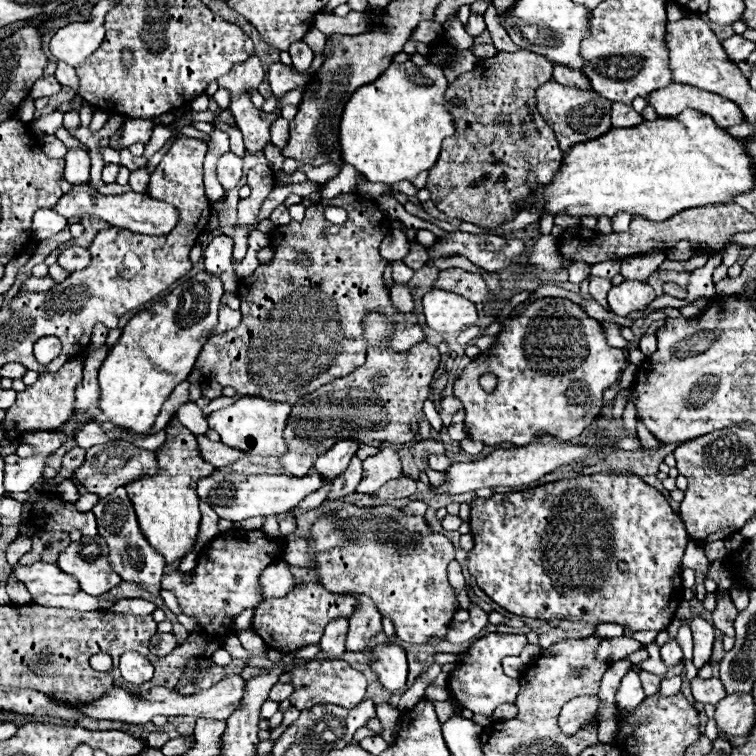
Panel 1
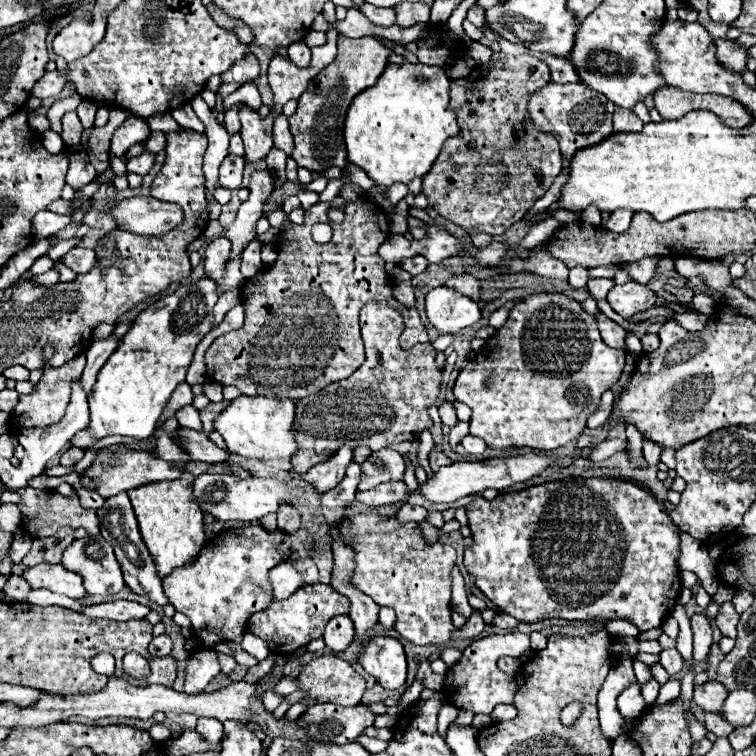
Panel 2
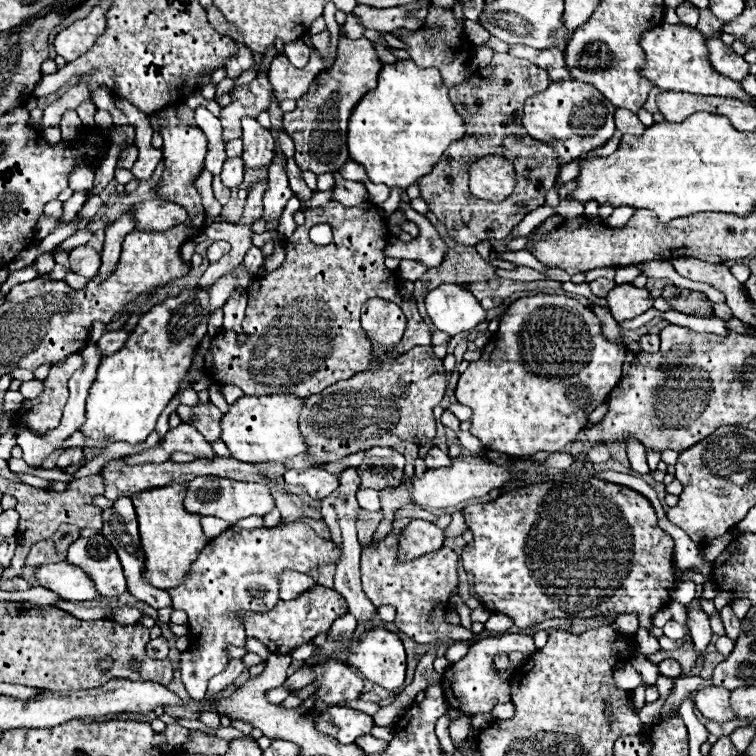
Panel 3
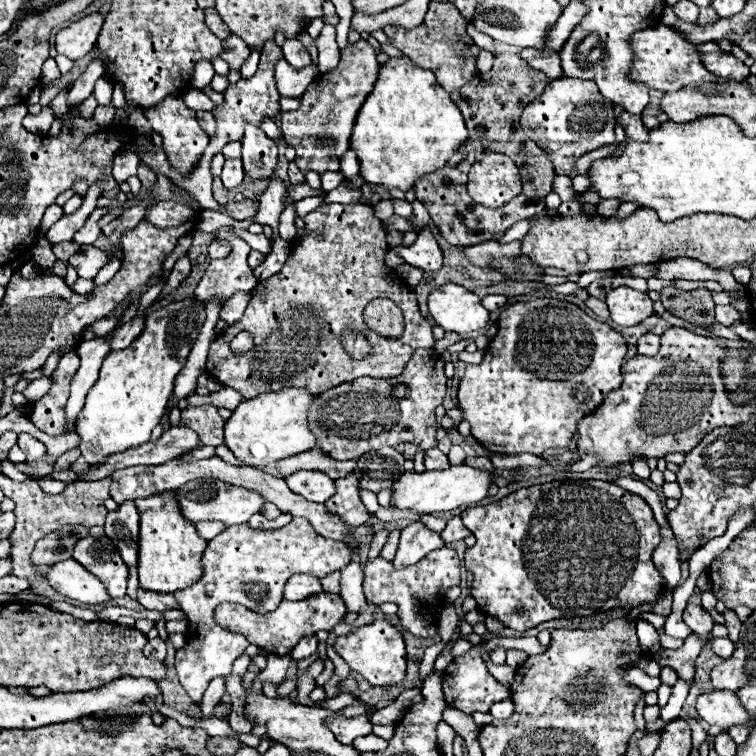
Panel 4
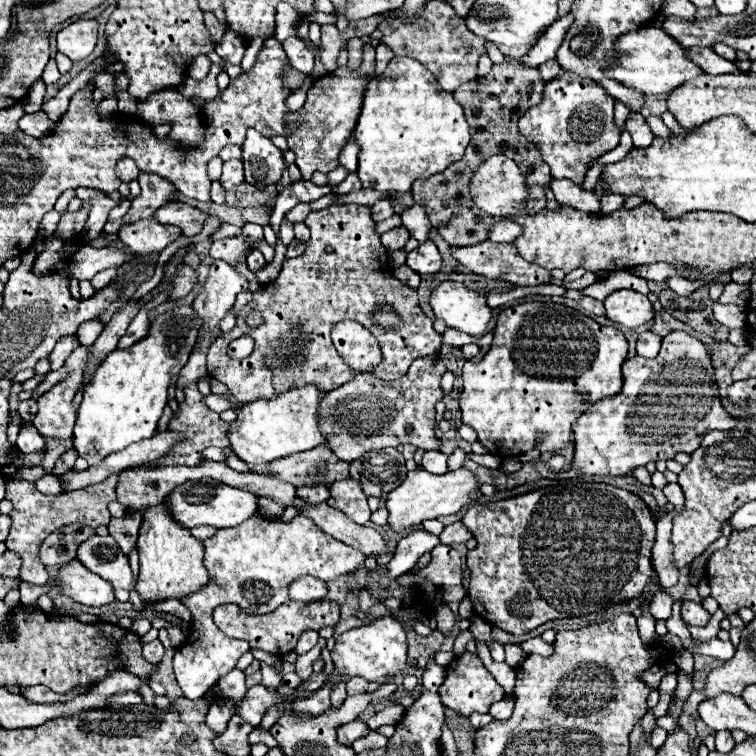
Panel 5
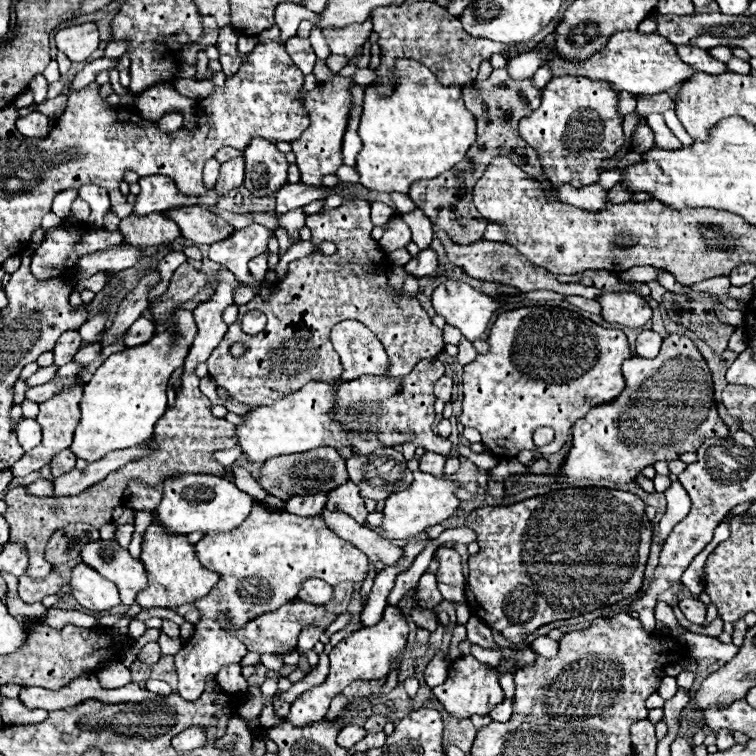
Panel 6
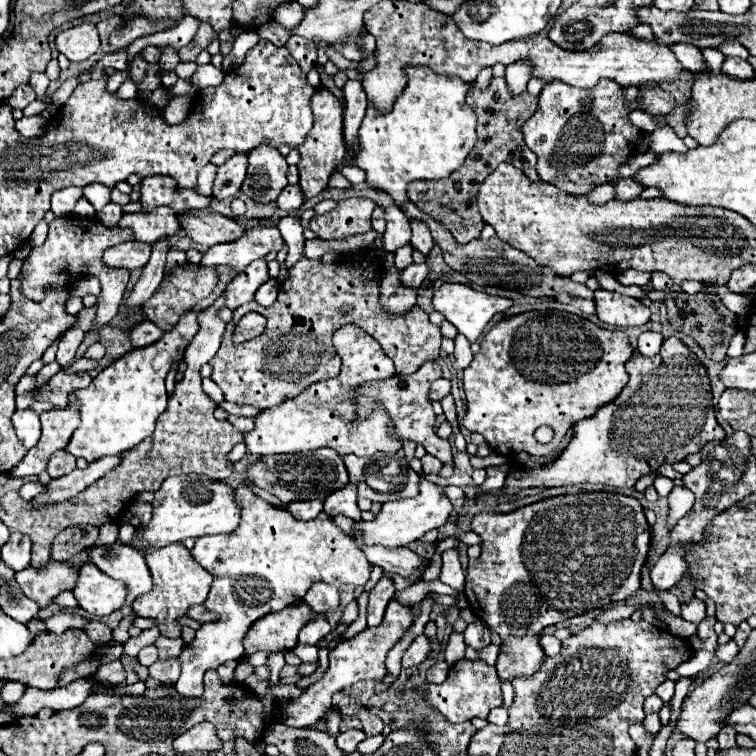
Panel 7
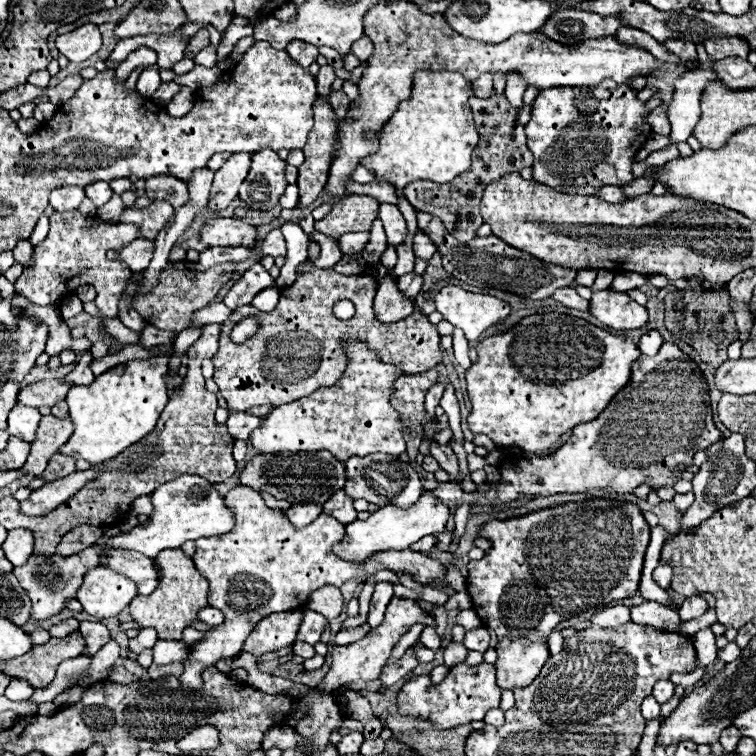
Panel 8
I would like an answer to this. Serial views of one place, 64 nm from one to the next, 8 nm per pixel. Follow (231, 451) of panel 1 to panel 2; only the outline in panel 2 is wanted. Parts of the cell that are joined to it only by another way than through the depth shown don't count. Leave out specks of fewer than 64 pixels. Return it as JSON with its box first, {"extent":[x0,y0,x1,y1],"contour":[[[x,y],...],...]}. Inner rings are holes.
{"extent":[172,428,232,464],"contour":[[[190,428],[178,430],[176,436],[172,436],[172,438],[178,438],[180,444],[182,444],[182,448],[192,456],[192,460],[198,460],[198,462],[224,464],[232,456],[232,452],[218,448],[206,434],[190,430]]]}

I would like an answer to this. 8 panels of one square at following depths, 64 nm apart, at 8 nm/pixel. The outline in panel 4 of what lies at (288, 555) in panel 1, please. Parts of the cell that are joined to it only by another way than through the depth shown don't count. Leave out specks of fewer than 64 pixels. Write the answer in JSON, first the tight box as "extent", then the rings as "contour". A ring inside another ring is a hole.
{"extent":[364,546,460,638],"contour":[[[446,546],[434,550],[434,554],[428,554],[420,562],[406,566],[402,570],[394,568],[394,564],[390,560],[384,560],[382,556],[374,560],[366,560],[366,568],[364,568],[366,600],[376,606],[384,602],[398,604],[398,618],[402,630],[418,638],[432,638],[438,634],[438,626],[436,626],[438,610],[424,610],[424,608],[428,604],[442,604],[446,592],[458,584],[460,584],[460,560],[458,554]]]}

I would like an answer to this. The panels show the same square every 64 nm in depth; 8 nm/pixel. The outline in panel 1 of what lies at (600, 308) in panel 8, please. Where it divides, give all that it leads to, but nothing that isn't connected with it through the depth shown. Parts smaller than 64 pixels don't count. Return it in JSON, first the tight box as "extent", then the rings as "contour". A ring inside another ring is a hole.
{"extent":[608,280,656,316],"contour":[[[624,280],[620,286],[614,286],[608,292],[610,310],[618,316],[626,316],[628,312],[646,308],[656,298],[652,286],[640,280]]]}

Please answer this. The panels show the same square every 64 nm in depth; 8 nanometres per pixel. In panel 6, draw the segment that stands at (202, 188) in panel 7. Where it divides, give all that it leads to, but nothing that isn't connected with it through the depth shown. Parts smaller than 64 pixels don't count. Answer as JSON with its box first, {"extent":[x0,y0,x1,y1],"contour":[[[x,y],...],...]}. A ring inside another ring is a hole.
{"extent":[204,160,220,188],"contour":[[[208,160],[204,166],[204,182],[208,188],[212,188],[216,184],[218,174],[220,174],[220,164],[216,160]]]}

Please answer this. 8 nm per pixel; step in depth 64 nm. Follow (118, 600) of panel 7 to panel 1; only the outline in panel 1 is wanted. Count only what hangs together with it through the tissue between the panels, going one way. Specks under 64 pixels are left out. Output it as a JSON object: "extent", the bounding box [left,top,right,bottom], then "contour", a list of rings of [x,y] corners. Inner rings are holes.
{"extent":[12,562,80,596],"contour":[[[36,562],[32,566],[20,566],[16,564],[12,568],[12,574],[28,588],[32,596],[46,594],[74,594],[80,590],[76,584],[76,578],[70,574],[64,574],[56,564]]]}

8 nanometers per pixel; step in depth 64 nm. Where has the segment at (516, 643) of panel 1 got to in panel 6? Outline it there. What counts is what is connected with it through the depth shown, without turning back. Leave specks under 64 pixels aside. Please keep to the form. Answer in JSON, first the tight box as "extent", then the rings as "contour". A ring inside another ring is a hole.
{"extent":[432,636,558,718],"contour":[[[538,636],[536,640],[532,640],[528,644],[528,648],[538,654],[538,656],[544,656],[544,658],[554,658],[556,652],[558,652],[558,642],[556,640],[550,640],[546,636]],[[462,656],[450,662],[448,678],[444,684],[436,686],[432,690],[434,698],[442,704],[442,708],[456,718],[470,718],[474,714],[486,716],[490,710],[504,700],[504,692],[499,684],[499,677],[496,668],[490,667],[482,662],[478,662],[474,656]]]}

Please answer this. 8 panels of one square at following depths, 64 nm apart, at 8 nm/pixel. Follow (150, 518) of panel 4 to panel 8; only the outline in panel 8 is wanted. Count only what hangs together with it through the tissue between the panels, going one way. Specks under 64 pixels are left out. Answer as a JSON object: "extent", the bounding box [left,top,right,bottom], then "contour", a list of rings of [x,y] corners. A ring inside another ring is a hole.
{"extent":[130,548,208,640],"contour":[[[180,548],[158,552],[154,564],[160,584],[150,596],[136,596],[130,602],[130,614],[142,628],[156,628],[160,640],[182,640],[182,630],[198,620],[196,612],[200,608],[208,606],[208,580],[196,570],[192,558],[188,558]]]}

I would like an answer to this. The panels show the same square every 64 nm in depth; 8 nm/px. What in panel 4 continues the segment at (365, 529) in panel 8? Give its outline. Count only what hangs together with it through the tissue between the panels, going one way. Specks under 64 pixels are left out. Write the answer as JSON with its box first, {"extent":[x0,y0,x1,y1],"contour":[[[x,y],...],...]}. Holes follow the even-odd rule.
{"extent":[394,464,494,514],"contour":[[[468,464],[450,466],[446,470],[426,470],[426,472],[404,472],[394,488],[394,508],[412,508],[422,514],[454,510],[462,504],[472,504],[488,496],[488,488],[494,478],[486,470],[478,470]]]}

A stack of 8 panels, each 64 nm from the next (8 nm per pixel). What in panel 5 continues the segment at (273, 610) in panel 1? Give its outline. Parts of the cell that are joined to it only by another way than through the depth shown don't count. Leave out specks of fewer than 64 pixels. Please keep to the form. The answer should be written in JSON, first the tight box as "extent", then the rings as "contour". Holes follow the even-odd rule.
{"extent":[214,600,340,656],"contour":[[[288,600],[278,610],[264,614],[264,616],[244,614],[234,604],[222,604],[222,606],[216,606],[216,610],[214,610],[214,622],[224,634],[240,638],[240,640],[248,640],[250,648],[260,648],[274,656],[284,656],[284,654],[292,652],[296,648],[296,642],[302,636],[302,632],[334,626],[334,624],[338,624],[338,620],[340,620],[340,606],[330,600],[316,600],[316,602]]]}

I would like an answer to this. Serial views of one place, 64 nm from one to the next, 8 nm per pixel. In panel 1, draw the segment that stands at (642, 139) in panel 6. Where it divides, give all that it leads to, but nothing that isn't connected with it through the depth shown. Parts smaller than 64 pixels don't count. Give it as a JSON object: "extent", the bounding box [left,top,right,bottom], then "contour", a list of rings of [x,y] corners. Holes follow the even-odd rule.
{"extent":[610,102,644,128],"contour":[[[612,102],[610,120],[614,128],[628,128],[628,126],[638,126],[644,118],[632,106],[622,104],[622,102]]]}

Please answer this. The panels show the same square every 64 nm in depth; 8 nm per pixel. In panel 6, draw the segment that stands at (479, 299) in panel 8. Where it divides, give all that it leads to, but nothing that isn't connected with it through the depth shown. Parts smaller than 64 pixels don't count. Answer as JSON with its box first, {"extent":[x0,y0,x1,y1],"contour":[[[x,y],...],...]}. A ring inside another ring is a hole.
{"extent":[432,280,566,342],"contour":[[[448,280],[448,282],[444,282],[444,284],[440,284],[434,292],[432,292],[432,306],[434,306],[434,310],[436,310],[436,314],[438,316],[444,316],[446,318],[446,324],[450,324],[450,326],[454,326],[454,328],[458,328],[470,342],[474,342],[474,340],[478,340],[482,334],[484,334],[484,330],[488,328],[488,322],[490,322],[490,318],[492,318],[492,314],[494,314],[494,310],[498,310],[498,308],[503,307],[506,303],[521,301],[522,297],[526,297],[533,301],[540,300],[564,300],[566,298],[565,295],[557,294],[551,291],[535,291],[529,292],[527,294],[522,294],[517,297],[510,297],[505,301],[497,301],[492,298],[492,296],[486,296],[486,294],[482,294],[482,292],[478,292],[476,288],[472,288],[472,286],[468,286],[468,284],[462,284],[462,282],[456,282],[456,280]]]}

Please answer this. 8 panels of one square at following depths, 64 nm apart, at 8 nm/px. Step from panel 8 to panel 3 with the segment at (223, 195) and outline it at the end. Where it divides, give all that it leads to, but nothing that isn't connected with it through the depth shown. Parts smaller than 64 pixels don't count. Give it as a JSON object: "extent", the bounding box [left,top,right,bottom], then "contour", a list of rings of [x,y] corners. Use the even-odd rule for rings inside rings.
{"extent":[222,158,244,188],"contour":[[[228,158],[222,166],[222,184],[228,188],[236,188],[242,184],[242,174],[244,174],[244,162],[242,158]]]}

